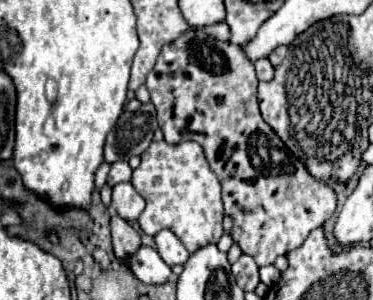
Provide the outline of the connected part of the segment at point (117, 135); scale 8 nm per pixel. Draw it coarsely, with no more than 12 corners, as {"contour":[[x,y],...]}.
{"contour":[[153,104],[123,112],[107,136],[105,162],[141,156],[157,118]]}

